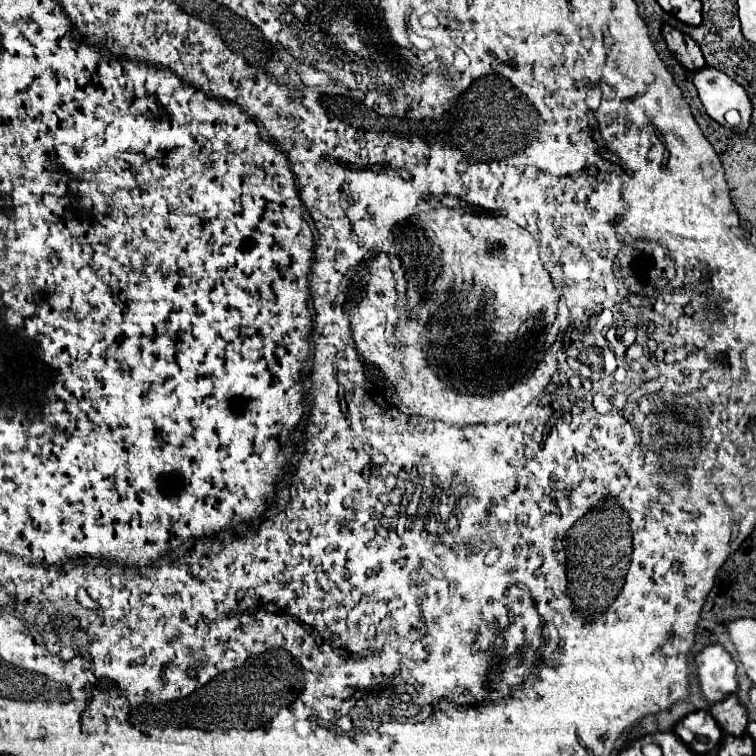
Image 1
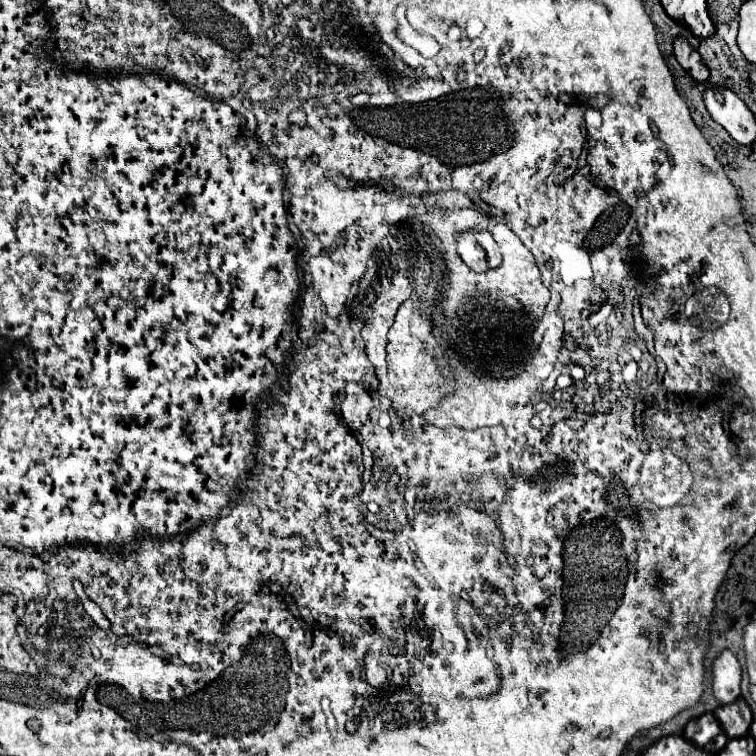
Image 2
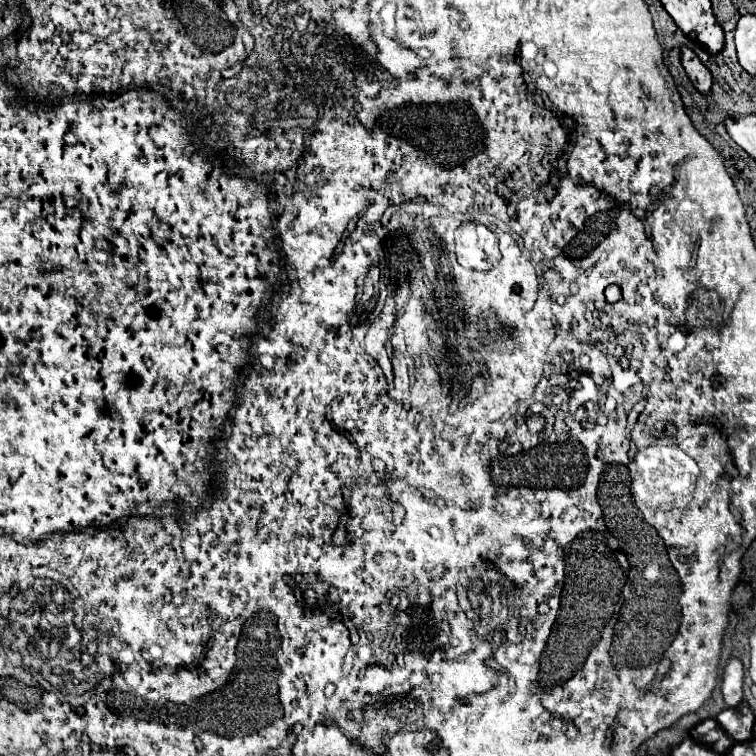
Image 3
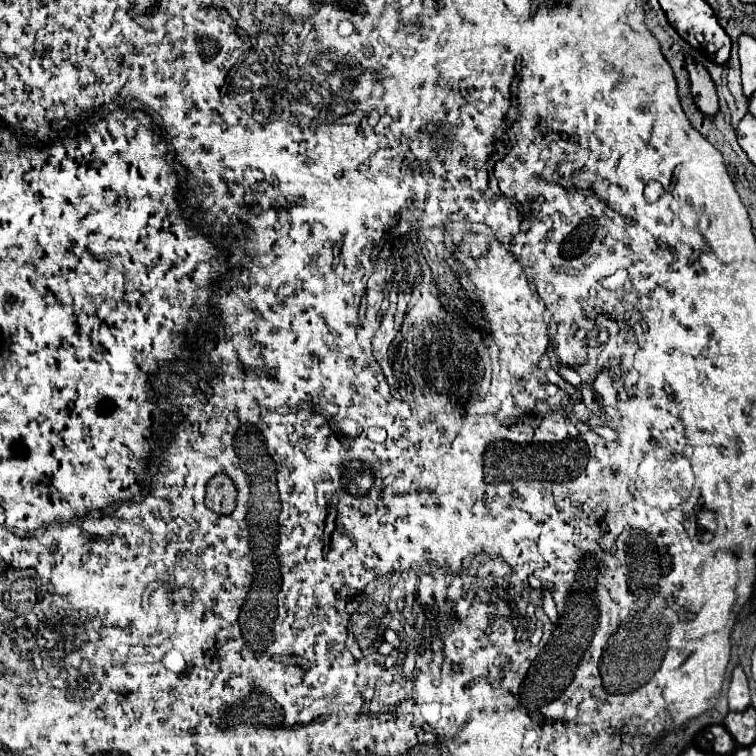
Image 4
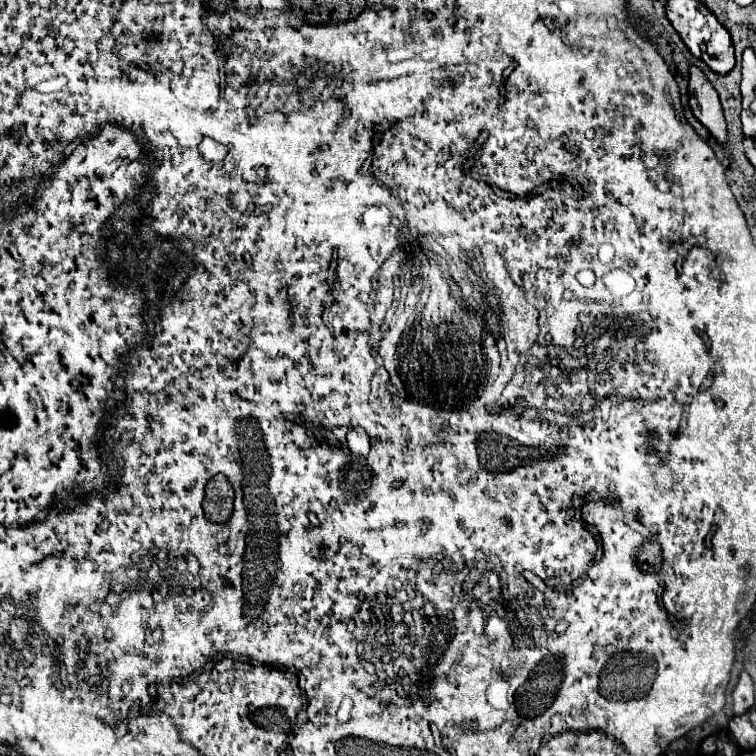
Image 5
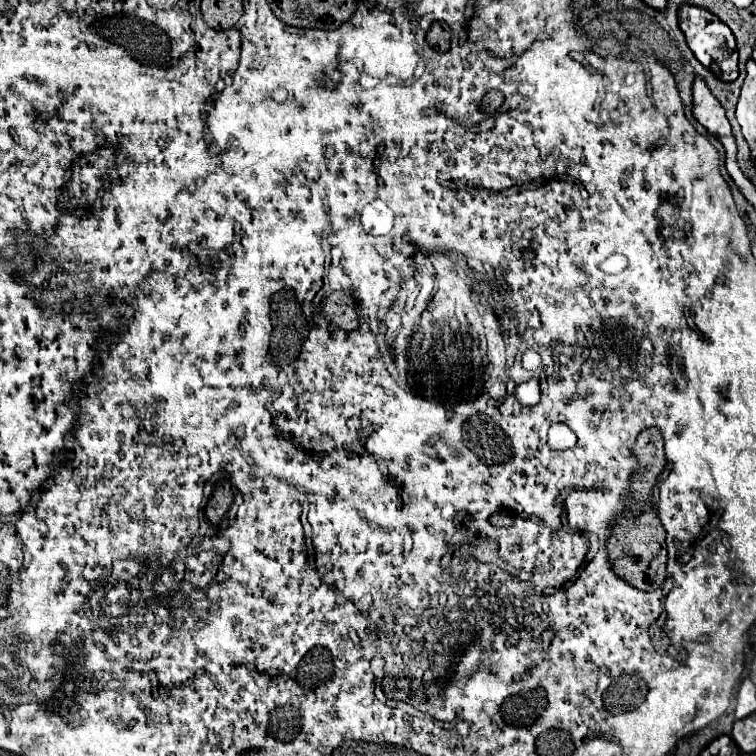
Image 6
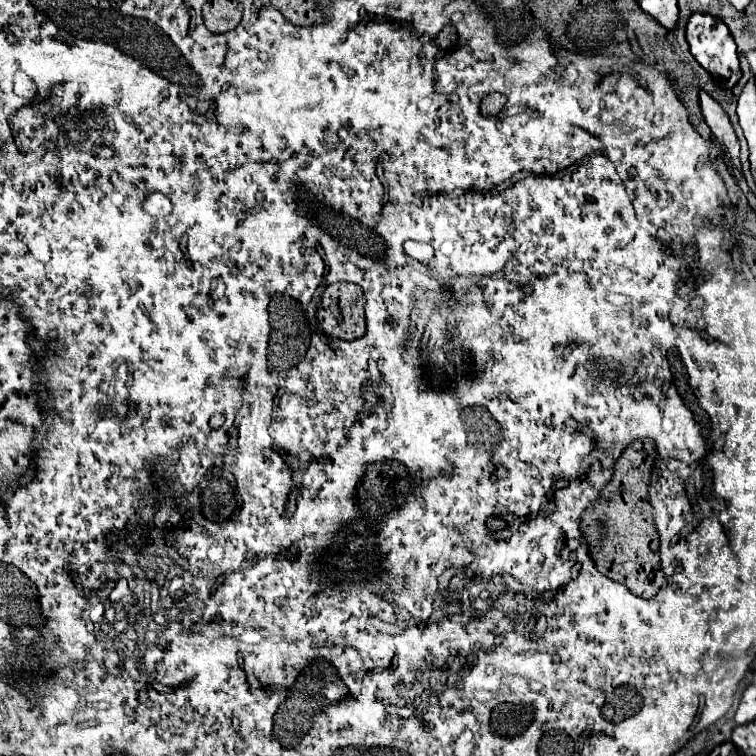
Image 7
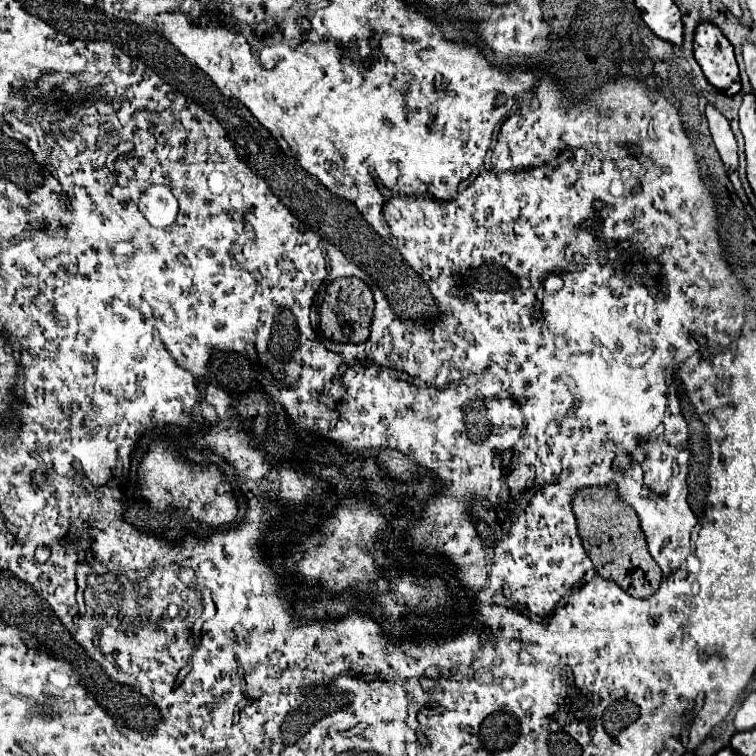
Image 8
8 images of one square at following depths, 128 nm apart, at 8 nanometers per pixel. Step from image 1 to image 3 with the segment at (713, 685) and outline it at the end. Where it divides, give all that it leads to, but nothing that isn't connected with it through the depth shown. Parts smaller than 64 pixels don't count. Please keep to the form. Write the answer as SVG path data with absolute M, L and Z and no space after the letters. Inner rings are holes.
M732 656L724 668L724 676L722 676L722 696L724 696L724 702L726 706L736 706L744 700L742 696L742 676L744 676L744 670L742 670L742 662Z

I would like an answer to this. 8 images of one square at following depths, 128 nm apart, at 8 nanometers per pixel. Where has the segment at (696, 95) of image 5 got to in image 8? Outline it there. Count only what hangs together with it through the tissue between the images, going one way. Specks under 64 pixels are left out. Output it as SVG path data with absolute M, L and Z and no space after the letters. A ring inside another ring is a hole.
M706 106L706 118L708 118L708 126L710 126L710 134L714 138L714 144L722 156L722 162L728 168L736 168L738 166L738 154L736 154L736 138L732 134L730 122L712 106Z

